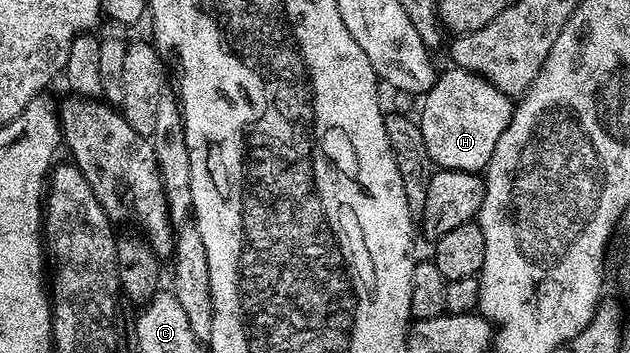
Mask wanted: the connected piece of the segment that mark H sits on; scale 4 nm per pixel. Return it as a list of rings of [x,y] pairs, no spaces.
[[[449,67],[438,76],[436,85],[422,98],[418,127],[434,166],[447,170],[479,173],[488,166],[491,153],[513,116],[512,98],[485,78],[461,67]]]

